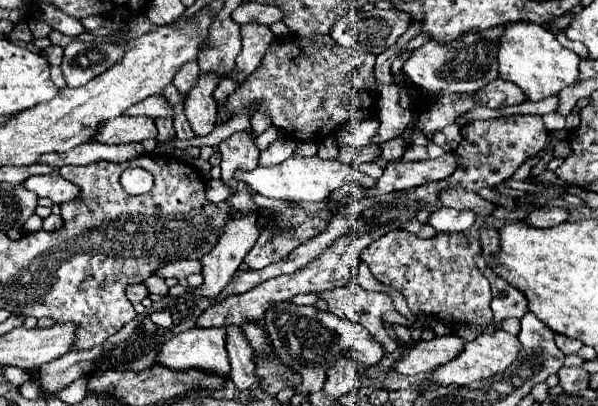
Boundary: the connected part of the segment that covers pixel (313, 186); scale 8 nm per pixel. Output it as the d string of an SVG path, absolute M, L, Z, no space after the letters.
M293 155L285 159L279 165L271 167L255 167L251 171L235 171L233 175L237 181L243 181L247 187L251 187L255 193L271 199L283 199L283 201L321 201L331 195L331 191L339 189L345 183L357 181L361 173L345 163L339 161L323 161L317 155L315 157L299 157Z

